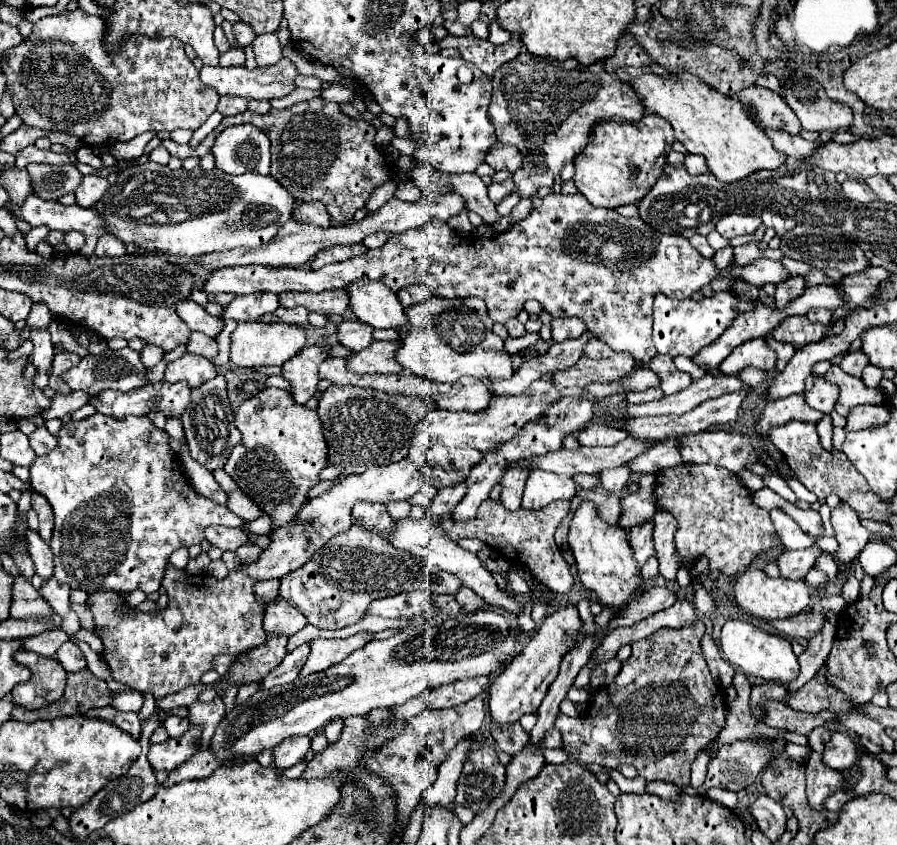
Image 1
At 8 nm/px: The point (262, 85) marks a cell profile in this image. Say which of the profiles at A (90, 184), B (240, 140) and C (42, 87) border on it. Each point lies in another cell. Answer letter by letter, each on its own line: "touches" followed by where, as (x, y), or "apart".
A: apart
B: apart
C: touches (207, 84)

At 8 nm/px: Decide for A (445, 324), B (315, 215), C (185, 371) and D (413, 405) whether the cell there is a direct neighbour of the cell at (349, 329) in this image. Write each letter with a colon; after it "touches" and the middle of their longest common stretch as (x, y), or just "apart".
A: apart
B: apart
C: apart
D: apart

